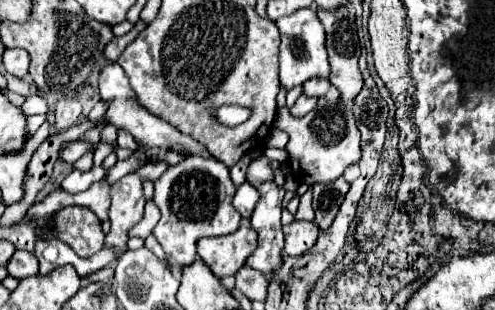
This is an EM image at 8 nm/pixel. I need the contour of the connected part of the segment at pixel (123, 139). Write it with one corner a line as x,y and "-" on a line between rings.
118,128
118,140
116,140
116,144
118,144
118,148
128,148
128,150
138,150
138,144
134,142
134,138
126,132
126,130
122,130
122,128

